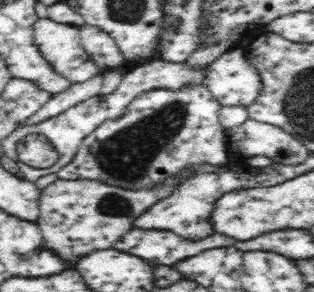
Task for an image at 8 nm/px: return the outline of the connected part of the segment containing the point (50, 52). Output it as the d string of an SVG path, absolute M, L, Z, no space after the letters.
M39 18L33 24L33 40L54 71L71 83L84 82L102 71L81 45L79 27Z

